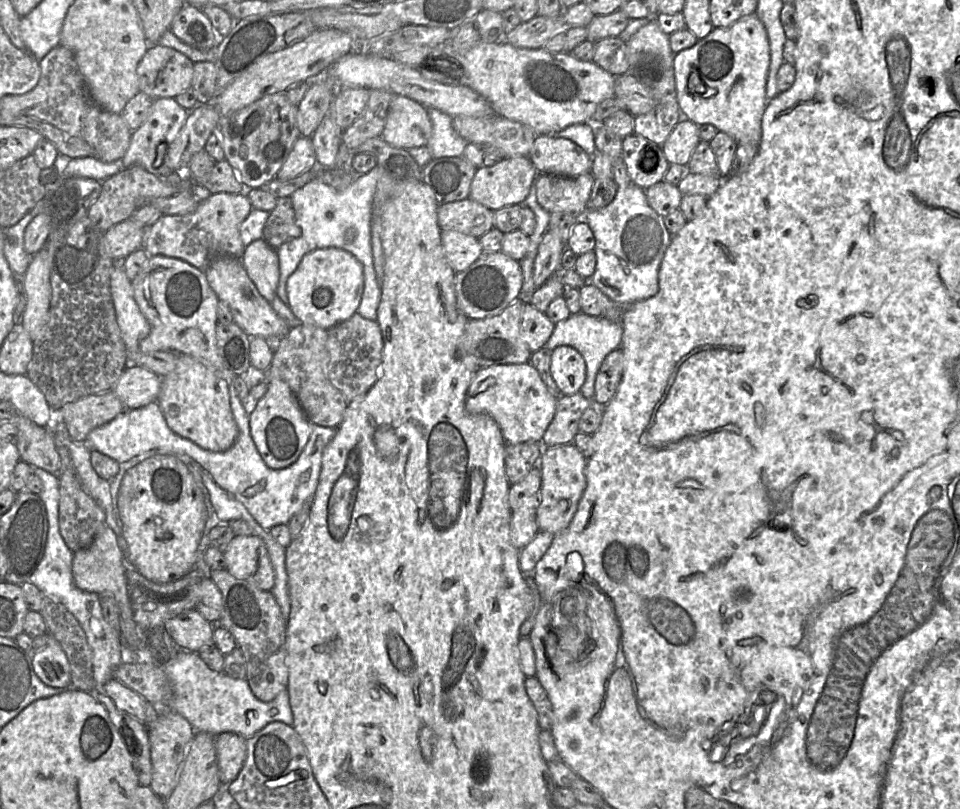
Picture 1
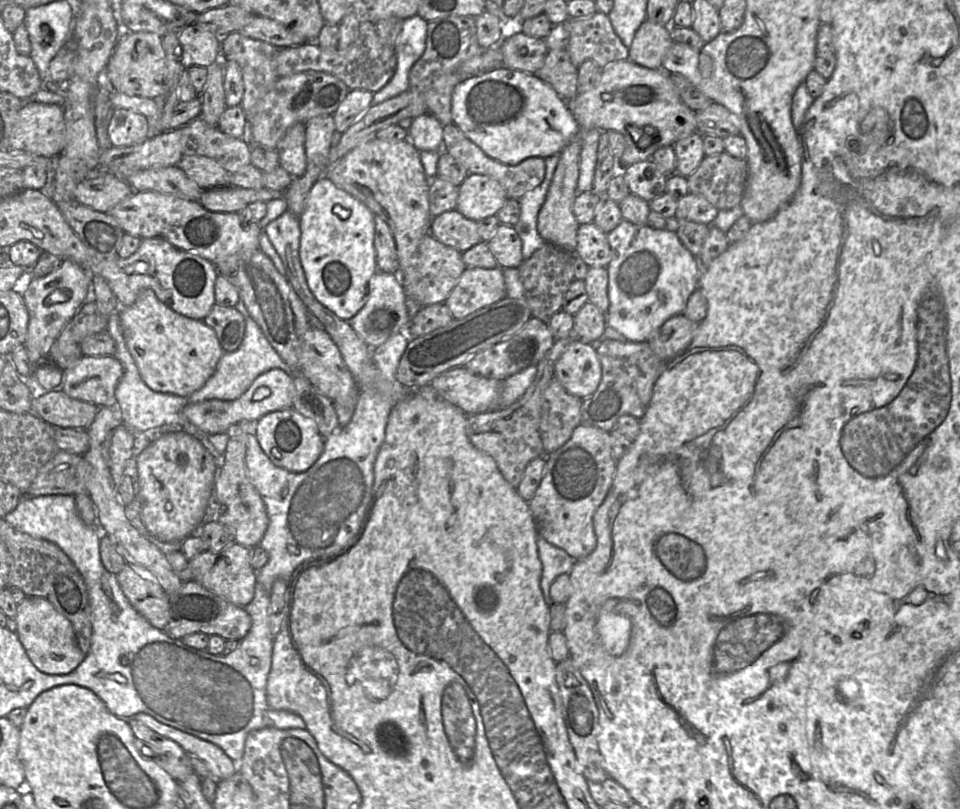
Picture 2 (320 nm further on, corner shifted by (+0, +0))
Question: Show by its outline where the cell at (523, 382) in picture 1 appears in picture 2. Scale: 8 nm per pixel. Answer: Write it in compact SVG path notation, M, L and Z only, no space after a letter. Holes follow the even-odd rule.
M460 366L437 376L430 386L468 416L500 409L502 382L475 375Z

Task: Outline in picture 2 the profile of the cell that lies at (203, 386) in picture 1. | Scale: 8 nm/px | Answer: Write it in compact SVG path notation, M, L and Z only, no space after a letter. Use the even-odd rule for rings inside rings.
M144 289L138 295L135 303L129 307L119 307L119 315L120 315L120 324L121 324L121 331L127 346L129 353L131 354L142 378L143 382L147 385L154 392L158 393L165 393L165 394L172 394L180 397L188 397L192 395L197 390L201 389L205 383L212 377L215 373L219 360L223 355L223 350L219 344L217 336L212 328L207 326L202 320L195 320L183 316L164 303L162 303L156 296L155 292L151 289Z

